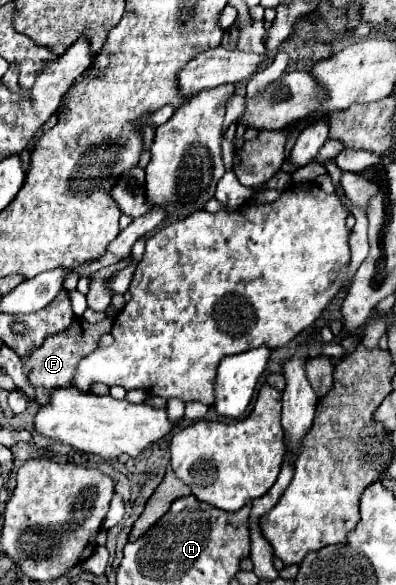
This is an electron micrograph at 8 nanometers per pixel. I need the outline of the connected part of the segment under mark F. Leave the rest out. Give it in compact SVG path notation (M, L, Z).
M76 318L72 322L72 328L66 328L60 334L52 334L46 336L44 344L40 348L36 348L24 362L24 374L30 380L30 384L36 390L36 402L38 404L46 404L50 398L50 392L54 388L62 388L62 386L70 386L72 384L72 376L76 374L78 362L82 358L86 358L90 352L94 352L100 344L100 336L104 332L112 330L112 320L104 318L98 324L88 324L84 318Z

